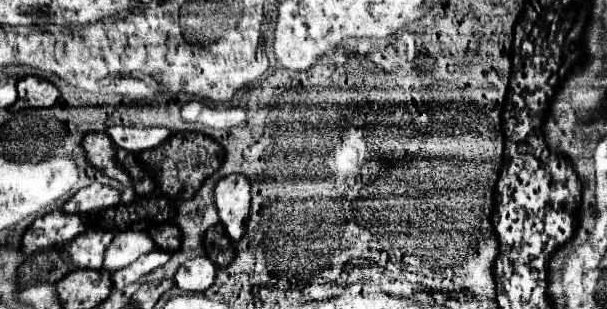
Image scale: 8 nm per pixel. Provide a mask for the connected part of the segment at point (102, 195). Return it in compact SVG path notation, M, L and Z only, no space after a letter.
M92 183L90 187L80 189L64 207L62 211L68 213L96 213L120 203L120 191L102 183Z

